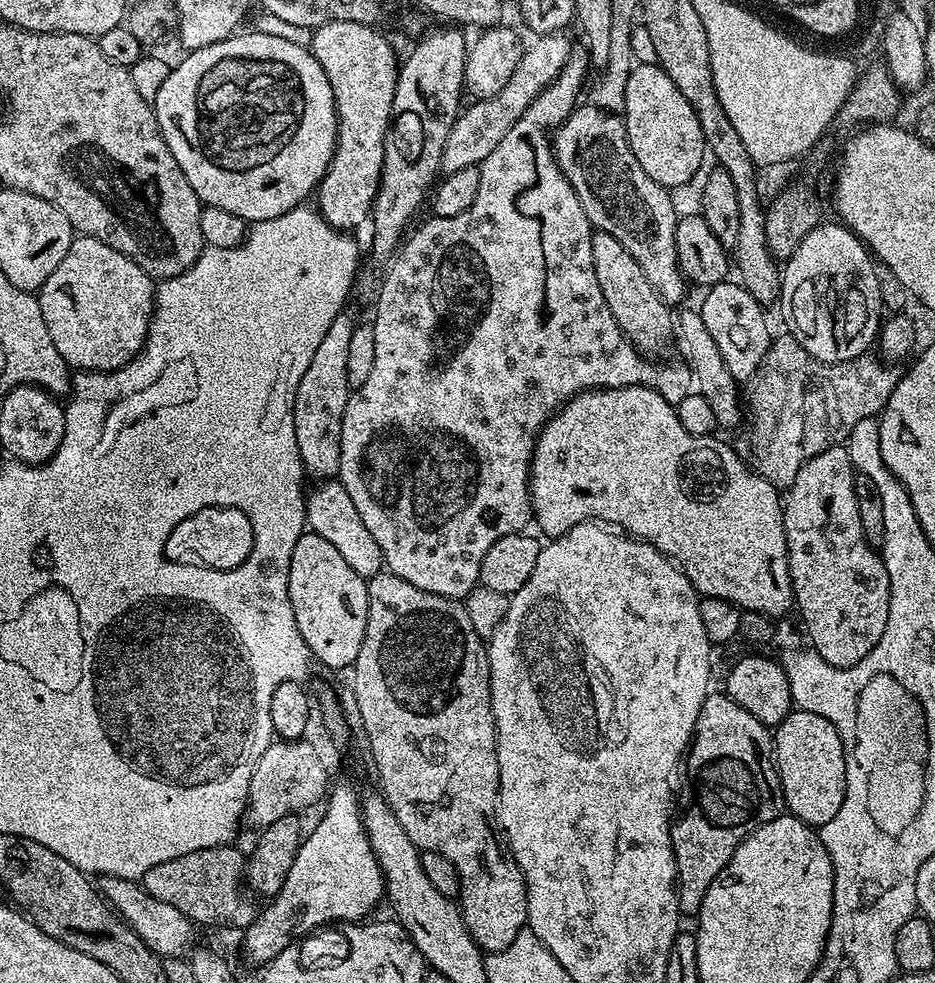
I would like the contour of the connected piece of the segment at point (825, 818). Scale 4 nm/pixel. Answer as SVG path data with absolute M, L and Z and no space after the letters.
M794 710L777 724L774 729L774 759L776 769L780 771L780 785L784 791L784 806L791 815L800 819L803 824L819 826L830 822L838 810L842 810L842 798L846 794L846 758L842 738L838 730L822 714Z

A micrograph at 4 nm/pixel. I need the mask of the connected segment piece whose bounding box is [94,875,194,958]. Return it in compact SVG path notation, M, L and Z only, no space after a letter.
M101 875L95 877L94 883L96 891L107 900L112 911L134 929L138 938L142 938L142 942L146 942L146 946L156 956L183 957L193 947L192 921L186 918L186 914L182 914L182 910L170 906L170 902L158 902L158 898L154 898L144 889L143 883L117 876Z

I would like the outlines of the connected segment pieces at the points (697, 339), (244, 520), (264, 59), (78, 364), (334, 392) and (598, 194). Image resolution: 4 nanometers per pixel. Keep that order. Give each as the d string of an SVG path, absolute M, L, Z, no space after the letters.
M695 307L683 308L677 311L674 324L674 344L678 346L679 359L690 370L695 391L706 398L706 402L710 402L717 425L721 429L732 428L739 422L740 412L742 420L741 385L732 377L730 370L726 370L726 362L722 362L722 354L718 354L718 346L714 346L714 340L707 333L700 312Z
M206 506L206 510L198 510L198 514L190 514L190 518L182 518L162 546L164 557L174 566L190 566L200 568L203 572L240 572L244 564L256 552L252 519L242 510L230 506Z
M255 30L243 32L227 36L222 42L214 42L214 46L188 52L185 60L169 71L162 90L158 90L154 111L158 126L162 130L162 138L166 138L166 146L170 146L170 154L174 154L174 162L178 162L182 174L186 174L186 182L190 182L194 194L198 194L201 205L222 206L222 210L238 214L238 218L245 222L255 222L278 218L291 208L301 207L307 201L304 199L308 195L309 199L319 189L320 179L326 174L336 149L336 103L330 90L330 82L326 78L326 70L318 66L318 62L305 45L295 44L286 38L274 38L270 34Z
M77 235L66 258L58 262L54 274L38 289L38 299L50 339L68 363L69 369L81 372L113 372L141 352L148 337L152 312L156 308L157 285L153 277L142 270L126 254L98 242L98 238Z
M341 314L330 322L330 330L318 342L318 350L310 358L310 366L306 366L306 374L298 382L298 390L294 394L294 438L298 438L298 454L302 458L305 477L323 482L329 478L339 477L340 459L342 458L342 418L348 405L350 389L346 378L346 358L350 347L350 334L354 320L348 314Z
M584 102L555 129L551 142L558 166L564 171L564 177L570 182L574 194L578 194L578 202L582 202L582 210L586 210L586 218L591 222L593 229L618 238L618 242L622 242L622 246L630 250L634 262L642 266L646 282L654 286L654 290L663 298L665 304L679 305L679 300L684 296L686 281L680 272L678 254L674 250L674 230L678 217L671 202L669 189L654 182L654 178L650 178L650 174L646 174L646 170L638 166L638 158L634 158L634 150L630 150L623 119L613 112Z

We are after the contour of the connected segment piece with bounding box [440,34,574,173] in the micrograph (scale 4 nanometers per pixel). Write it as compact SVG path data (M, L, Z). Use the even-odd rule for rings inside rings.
M544 34L533 40L536 41L525 47L524 57L518 62L514 74L510 74L510 82L506 82L504 89L493 96L473 99L472 105L469 108L467 105L456 117L446 138L446 146L442 146L440 166L445 173L466 170L466 166L479 166L498 146L498 142L506 138L510 126L522 118L530 102L534 102L540 91L554 82L574 47L573 41L568 41L564 34Z

